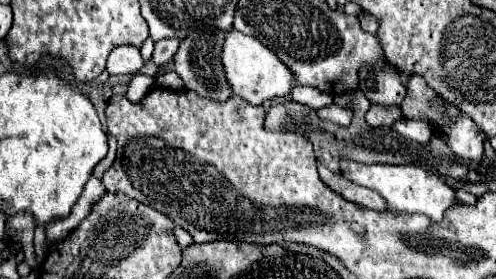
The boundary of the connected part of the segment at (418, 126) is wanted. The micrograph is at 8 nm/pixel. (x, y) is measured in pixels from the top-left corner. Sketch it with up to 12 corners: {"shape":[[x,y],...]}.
{"shape":[[400,119],[392,129],[410,141],[434,135],[426,121]]}

